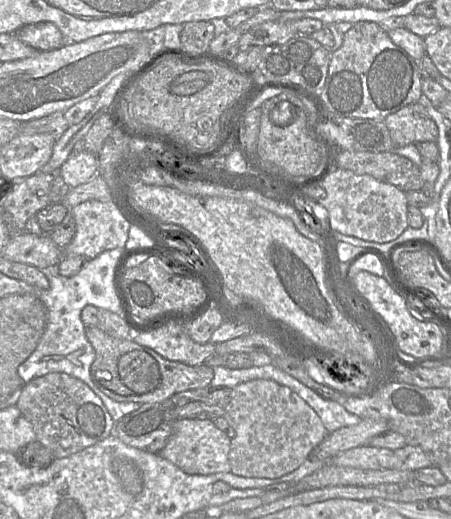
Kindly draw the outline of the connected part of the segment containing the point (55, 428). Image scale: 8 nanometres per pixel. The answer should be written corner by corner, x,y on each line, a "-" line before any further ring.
48,373
31,380
22,390
16,406
32,424
37,440
55,459
90,447
113,434
116,422
93,390
66,373

